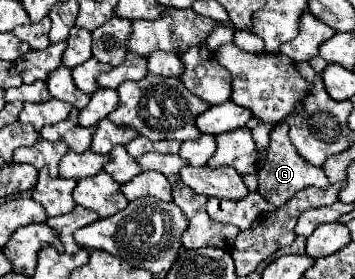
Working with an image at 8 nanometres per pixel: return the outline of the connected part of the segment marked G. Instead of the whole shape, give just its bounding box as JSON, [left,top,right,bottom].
[258,121,330,207]

